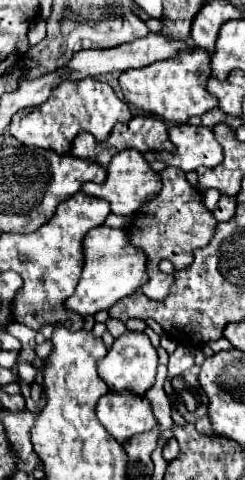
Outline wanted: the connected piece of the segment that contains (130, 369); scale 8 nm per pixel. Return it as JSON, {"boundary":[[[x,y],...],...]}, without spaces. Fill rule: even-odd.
{"boundary":[[[126,331],[108,349],[106,357],[98,361],[98,373],[112,387],[112,391],[128,389],[128,375],[154,377],[158,365],[156,349],[146,333]]]}

